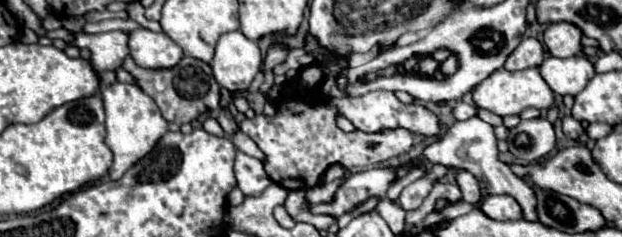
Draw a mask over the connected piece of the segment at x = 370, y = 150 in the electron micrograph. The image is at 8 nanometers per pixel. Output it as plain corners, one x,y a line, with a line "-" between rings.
290,88
286,90
286,96
288,98
278,104
278,112
276,112
274,118
254,116
252,120
242,120
240,122
240,130
246,136
250,136
258,144
258,148
266,154
264,168
266,168
268,176
276,184
280,184
280,186
284,186
288,190
308,190
308,188
316,186
322,180
326,168
332,166
332,164
342,164
342,166
349,170
346,177
350,177
358,172
372,170
372,168
376,168
378,162
388,160
392,156
406,154
412,148
414,136
408,130
388,130
386,134
366,134
366,132
356,130
356,132
346,134
334,122
334,116
338,114
336,108
326,106
326,104
312,104
312,102
302,100
302,98
292,98
292,90

